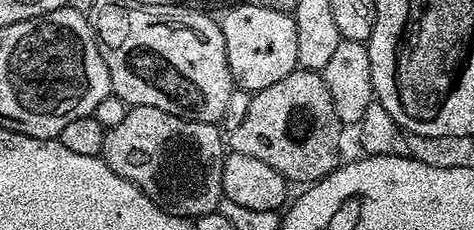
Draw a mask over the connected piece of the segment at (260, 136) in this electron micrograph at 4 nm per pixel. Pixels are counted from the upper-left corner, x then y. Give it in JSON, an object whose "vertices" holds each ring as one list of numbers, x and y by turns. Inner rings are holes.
{"vertices":[[297,68,290,72,290,76,286,76,286,80,278,80,278,84,270,84,270,88,262,88,252,94,246,117,236,130,231,131,230,146,237,154,254,156,265,164,270,164,270,168,288,179,289,183,311,184,328,177,341,165,341,137,342,123,334,112,334,100,330,100,330,91,324,83,323,73]]}

